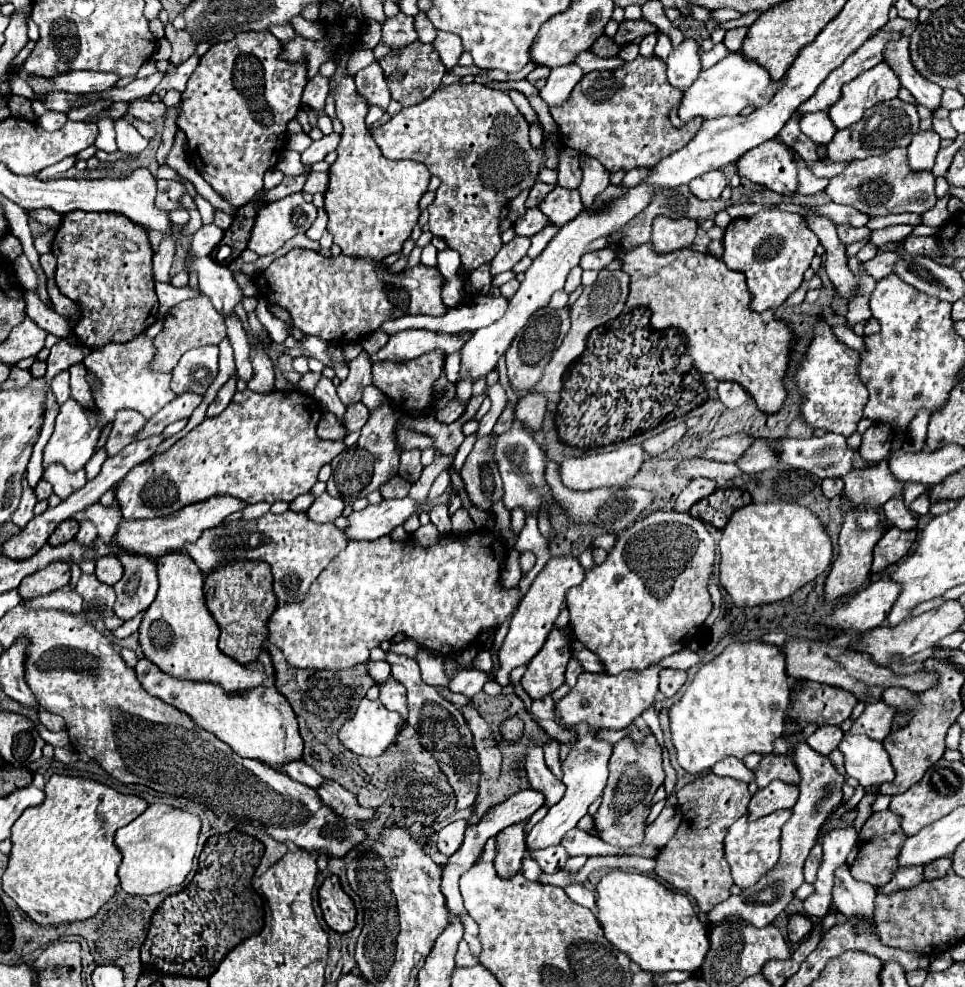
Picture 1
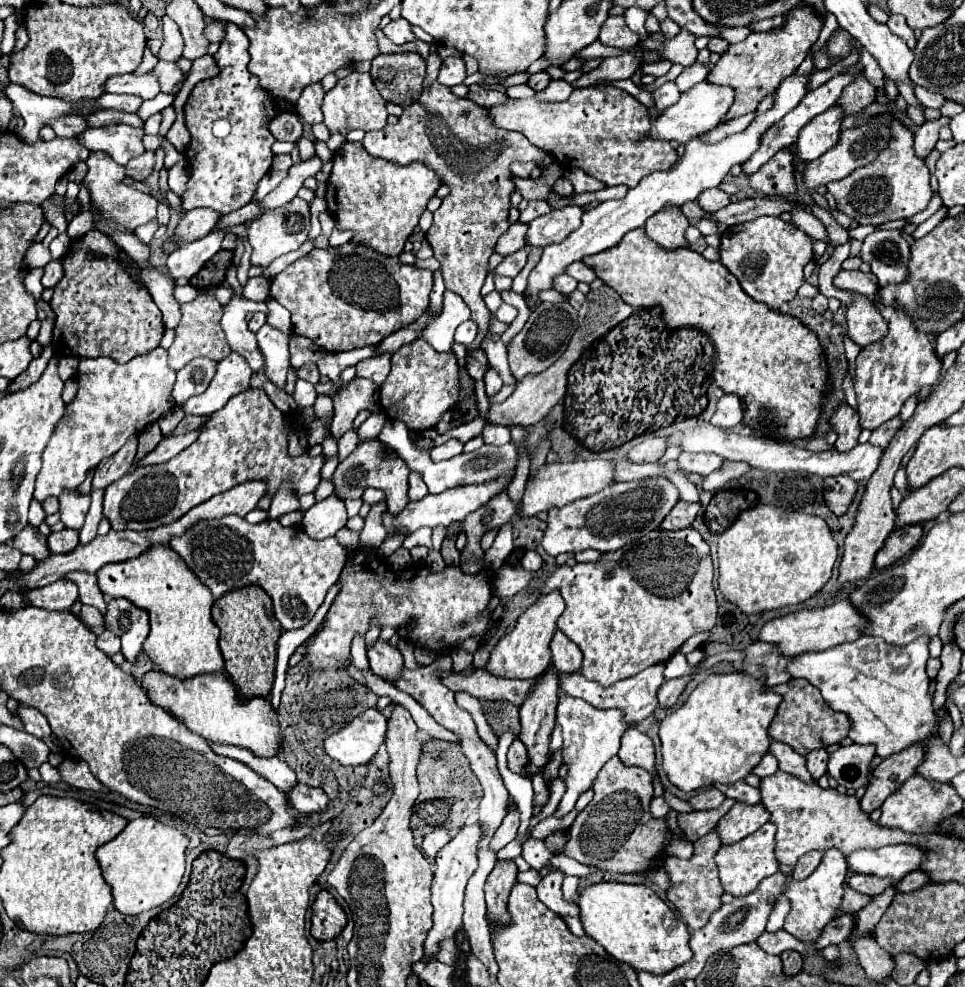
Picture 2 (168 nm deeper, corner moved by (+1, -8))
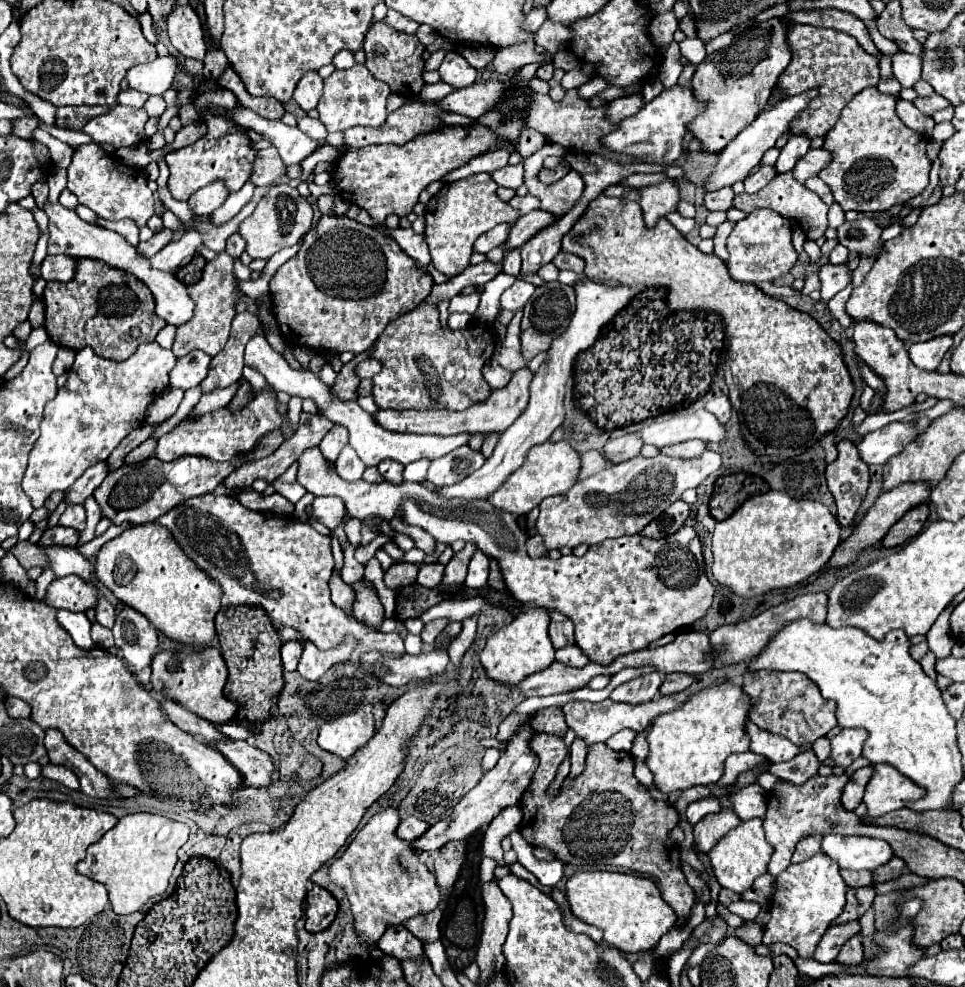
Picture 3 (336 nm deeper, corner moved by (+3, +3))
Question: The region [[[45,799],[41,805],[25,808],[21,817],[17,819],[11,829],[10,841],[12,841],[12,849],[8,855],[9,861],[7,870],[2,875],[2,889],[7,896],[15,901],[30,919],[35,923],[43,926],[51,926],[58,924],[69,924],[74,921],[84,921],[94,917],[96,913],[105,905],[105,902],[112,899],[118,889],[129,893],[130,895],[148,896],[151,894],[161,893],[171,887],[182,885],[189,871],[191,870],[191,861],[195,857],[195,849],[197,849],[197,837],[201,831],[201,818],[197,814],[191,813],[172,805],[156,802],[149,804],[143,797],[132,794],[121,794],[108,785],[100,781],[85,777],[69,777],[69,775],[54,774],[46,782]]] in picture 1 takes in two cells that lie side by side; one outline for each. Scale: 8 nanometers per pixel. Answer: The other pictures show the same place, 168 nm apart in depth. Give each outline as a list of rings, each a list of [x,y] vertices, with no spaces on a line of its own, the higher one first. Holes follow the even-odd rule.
[[[54,774],[46,783],[43,803],[25,808],[13,824],[10,836],[13,844],[7,870],[2,875],[2,889],[39,925],[84,921],[94,917],[119,889],[118,869],[123,854],[114,842],[116,831],[137,819],[150,804],[143,797],[118,793],[100,781],[81,776]]]
[[[156,802],[150,804],[137,819],[120,827],[114,842],[123,854],[118,869],[119,889],[130,895],[148,896],[182,885],[197,849],[197,837],[201,831],[201,818],[172,805]]]

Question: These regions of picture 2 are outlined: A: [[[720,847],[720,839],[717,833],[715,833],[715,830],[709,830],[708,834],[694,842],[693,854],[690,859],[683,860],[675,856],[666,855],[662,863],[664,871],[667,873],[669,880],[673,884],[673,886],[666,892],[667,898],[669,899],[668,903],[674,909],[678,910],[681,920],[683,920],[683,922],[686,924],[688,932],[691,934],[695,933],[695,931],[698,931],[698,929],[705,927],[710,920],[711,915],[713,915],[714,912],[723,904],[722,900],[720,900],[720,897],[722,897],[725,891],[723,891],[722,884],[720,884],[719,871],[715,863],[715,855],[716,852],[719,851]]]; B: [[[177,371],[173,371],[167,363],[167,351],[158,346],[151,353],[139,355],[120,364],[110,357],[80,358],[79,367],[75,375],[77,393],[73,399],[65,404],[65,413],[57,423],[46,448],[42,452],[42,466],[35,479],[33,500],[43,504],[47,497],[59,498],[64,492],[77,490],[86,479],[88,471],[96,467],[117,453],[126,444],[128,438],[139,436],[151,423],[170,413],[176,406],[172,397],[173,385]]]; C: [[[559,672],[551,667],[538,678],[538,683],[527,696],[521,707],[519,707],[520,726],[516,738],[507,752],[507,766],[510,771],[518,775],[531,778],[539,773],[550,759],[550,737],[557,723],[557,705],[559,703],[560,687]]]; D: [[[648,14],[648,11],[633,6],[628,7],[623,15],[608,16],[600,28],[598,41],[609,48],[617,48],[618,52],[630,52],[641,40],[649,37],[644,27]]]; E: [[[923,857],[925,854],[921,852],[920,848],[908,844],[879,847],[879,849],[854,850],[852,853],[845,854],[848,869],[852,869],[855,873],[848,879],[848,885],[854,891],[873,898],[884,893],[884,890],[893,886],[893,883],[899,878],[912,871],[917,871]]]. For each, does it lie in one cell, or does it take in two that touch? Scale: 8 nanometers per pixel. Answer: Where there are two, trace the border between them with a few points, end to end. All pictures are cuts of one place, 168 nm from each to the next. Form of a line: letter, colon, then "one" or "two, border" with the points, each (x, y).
A: one
B: one
C: two, border (516, 738), (523, 744), (527, 754), (527, 760), (524, 764), (525, 775)
D: two, border (623, 14), (625, 23), (640, 40)
E: two, border (855, 874), (866, 873), (888, 877), (894, 881)

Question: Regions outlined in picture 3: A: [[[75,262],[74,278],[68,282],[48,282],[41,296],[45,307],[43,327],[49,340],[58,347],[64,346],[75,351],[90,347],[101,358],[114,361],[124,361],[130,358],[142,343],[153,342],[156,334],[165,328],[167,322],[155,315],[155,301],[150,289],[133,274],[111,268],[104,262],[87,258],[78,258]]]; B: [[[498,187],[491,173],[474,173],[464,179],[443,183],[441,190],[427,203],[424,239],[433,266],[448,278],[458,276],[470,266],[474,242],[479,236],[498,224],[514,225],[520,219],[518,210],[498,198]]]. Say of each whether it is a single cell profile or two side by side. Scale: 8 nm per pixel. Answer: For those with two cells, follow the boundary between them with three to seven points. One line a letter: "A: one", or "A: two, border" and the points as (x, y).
A: one
B: one

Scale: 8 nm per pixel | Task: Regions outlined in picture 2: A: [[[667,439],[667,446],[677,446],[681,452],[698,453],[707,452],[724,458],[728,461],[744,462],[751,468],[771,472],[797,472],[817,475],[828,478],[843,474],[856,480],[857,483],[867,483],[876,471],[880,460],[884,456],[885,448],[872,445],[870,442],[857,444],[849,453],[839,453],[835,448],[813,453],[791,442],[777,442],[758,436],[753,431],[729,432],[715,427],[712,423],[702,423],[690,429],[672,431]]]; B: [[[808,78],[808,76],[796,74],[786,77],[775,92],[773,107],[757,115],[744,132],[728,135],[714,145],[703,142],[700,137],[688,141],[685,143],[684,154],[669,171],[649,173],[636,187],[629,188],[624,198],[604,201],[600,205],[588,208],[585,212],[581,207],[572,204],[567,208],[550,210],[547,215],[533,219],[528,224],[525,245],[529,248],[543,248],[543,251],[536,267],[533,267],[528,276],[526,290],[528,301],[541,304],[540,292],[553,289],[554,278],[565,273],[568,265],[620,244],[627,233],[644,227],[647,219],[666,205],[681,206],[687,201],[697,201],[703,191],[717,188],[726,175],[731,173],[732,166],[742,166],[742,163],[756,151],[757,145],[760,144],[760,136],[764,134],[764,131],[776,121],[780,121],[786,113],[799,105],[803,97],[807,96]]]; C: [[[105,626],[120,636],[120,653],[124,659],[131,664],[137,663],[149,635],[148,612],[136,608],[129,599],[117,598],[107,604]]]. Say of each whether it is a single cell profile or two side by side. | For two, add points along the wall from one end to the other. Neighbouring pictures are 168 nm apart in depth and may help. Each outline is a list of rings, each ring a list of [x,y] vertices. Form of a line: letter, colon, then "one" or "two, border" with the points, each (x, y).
A: one
B: two, border (583, 212), (580, 224), (575, 229), (562, 240), (548, 244), (543, 248)
C: one

